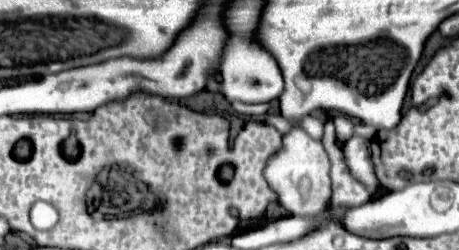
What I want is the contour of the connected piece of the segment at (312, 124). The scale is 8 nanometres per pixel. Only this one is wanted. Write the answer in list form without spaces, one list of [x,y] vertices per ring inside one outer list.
[[[306,116],[302,120],[302,128],[314,138],[314,140],[322,140],[322,134],[324,134],[324,124],[318,120],[318,118],[312,118],[312,116]]]

